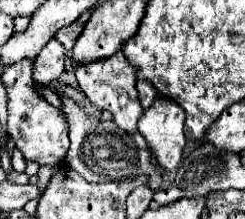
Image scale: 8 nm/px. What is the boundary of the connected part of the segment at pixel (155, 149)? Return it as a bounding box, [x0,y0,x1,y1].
[138,98,186,170]

